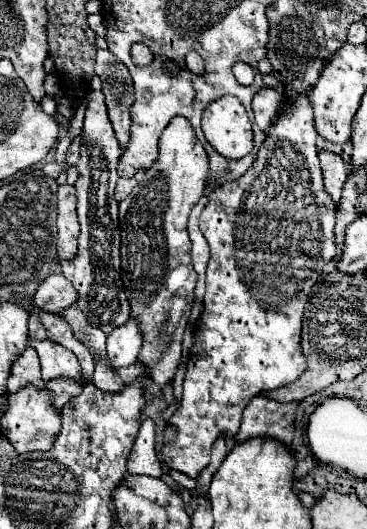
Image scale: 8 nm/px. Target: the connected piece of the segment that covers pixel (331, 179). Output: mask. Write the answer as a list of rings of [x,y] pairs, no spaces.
[[[320,151],[320,167],[324,173],[324,187],[334,199],[334,203],[338,203],[342,185],[348,179],[348,167],[340,155],[330,153],[330,151]]]

